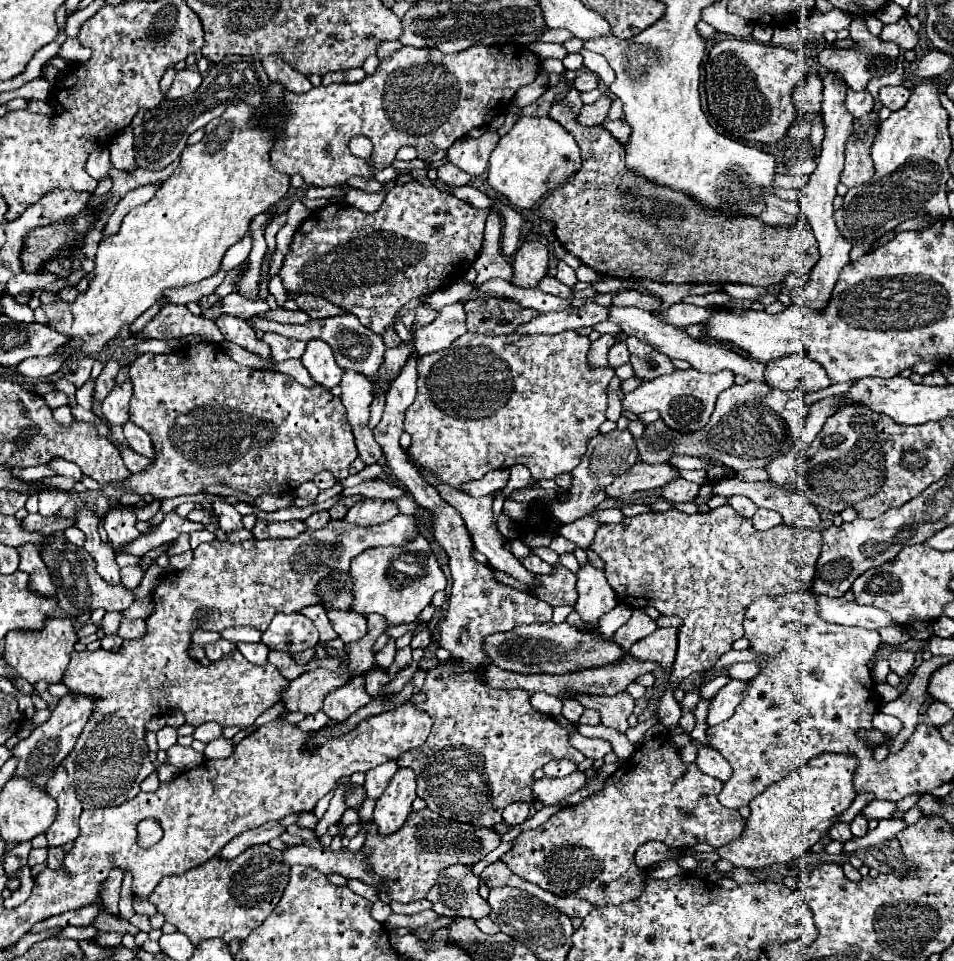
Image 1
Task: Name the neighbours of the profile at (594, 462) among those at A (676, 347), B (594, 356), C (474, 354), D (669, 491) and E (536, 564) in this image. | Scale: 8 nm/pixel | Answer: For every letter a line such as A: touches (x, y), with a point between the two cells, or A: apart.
A: apart
B: apart
C: touches (584, 453)
D: apart
E: apart

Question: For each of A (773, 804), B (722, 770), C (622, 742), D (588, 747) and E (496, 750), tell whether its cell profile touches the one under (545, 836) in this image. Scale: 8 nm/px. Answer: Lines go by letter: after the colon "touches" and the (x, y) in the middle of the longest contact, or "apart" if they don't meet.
A: touches (735, 838)
B: touches (707, 773)
C: touches (630, 755)
D: apart
E: apart

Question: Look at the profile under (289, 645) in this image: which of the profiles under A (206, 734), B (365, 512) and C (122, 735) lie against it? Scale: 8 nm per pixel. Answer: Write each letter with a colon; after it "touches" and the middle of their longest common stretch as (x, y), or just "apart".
A: apart
B: apart
C: touches (277, 614)

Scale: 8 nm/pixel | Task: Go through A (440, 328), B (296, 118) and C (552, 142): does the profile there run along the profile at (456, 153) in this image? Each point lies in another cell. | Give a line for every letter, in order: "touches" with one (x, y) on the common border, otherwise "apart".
A: apart
B: touches (455, 141)
C: touches (490, 155)

